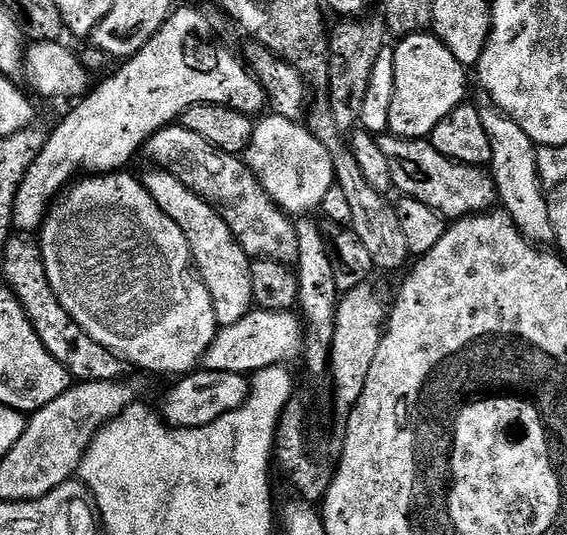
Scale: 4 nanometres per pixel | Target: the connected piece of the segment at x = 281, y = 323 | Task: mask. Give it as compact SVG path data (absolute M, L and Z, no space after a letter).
M254 308L249 314L236 324L223 326L219 329L218 337L208 348L208 352L203 356L201 365L208 370L219 370L224 373L236 373L245 376L253 376L258 370L266 369L269 366L281 366L290 364L293 358L303 357L304 345L304 322L294 310L284 312L272 312L271 310L260 310Z

